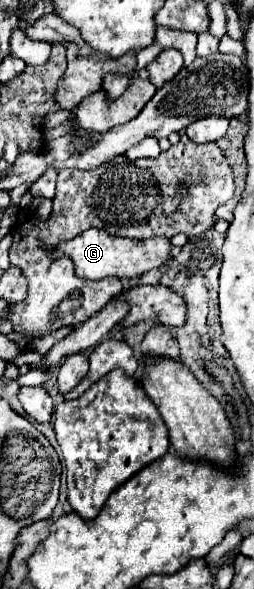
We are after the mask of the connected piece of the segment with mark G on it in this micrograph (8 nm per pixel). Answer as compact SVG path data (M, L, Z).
M85 230L83 234L75 236L69 242L59 242L53 250L53 256L67 256L73 266L75 274L89 280L101 280L107 276L117 278L139 278L141 274L149 272L151 268L157 268L165 264L171 256L171 242L165 238L149 238L149 240L125 240L119 236L111 236L107 230Z

